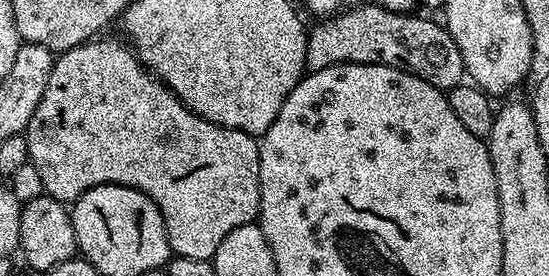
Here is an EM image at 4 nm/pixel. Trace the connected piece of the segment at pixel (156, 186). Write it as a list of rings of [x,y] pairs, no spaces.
[[[96,36],[89,42],[83,42],[72,50],[62,51],[55,59],[55,67],[49,72],[49,84],[45,84],[45,96],[41,96],[41,104],[37,104],[37,112],[29,120],[25,137],[27,139],[27,156],[29,164],[37,168],[41,175],[43,193],[64,204],[74,204],[89,188],[98,186],[128,186],[140,190],[161,212],[163,223],[167,229],[167,239],[171,245],[171,253],[175,256],[189,256],[193,260],[214,259],[217,248],[221,248],[221,240],[233,232],[233,228],[241,228],[245,224],[255,222],[259,217],[259,142],[254,137],[240,130],[225,128],[197,116],[184,106],[182,100],[168,86],[155,77],[139,60],[138,54],[126,41],[118,42],[115,38]]]

